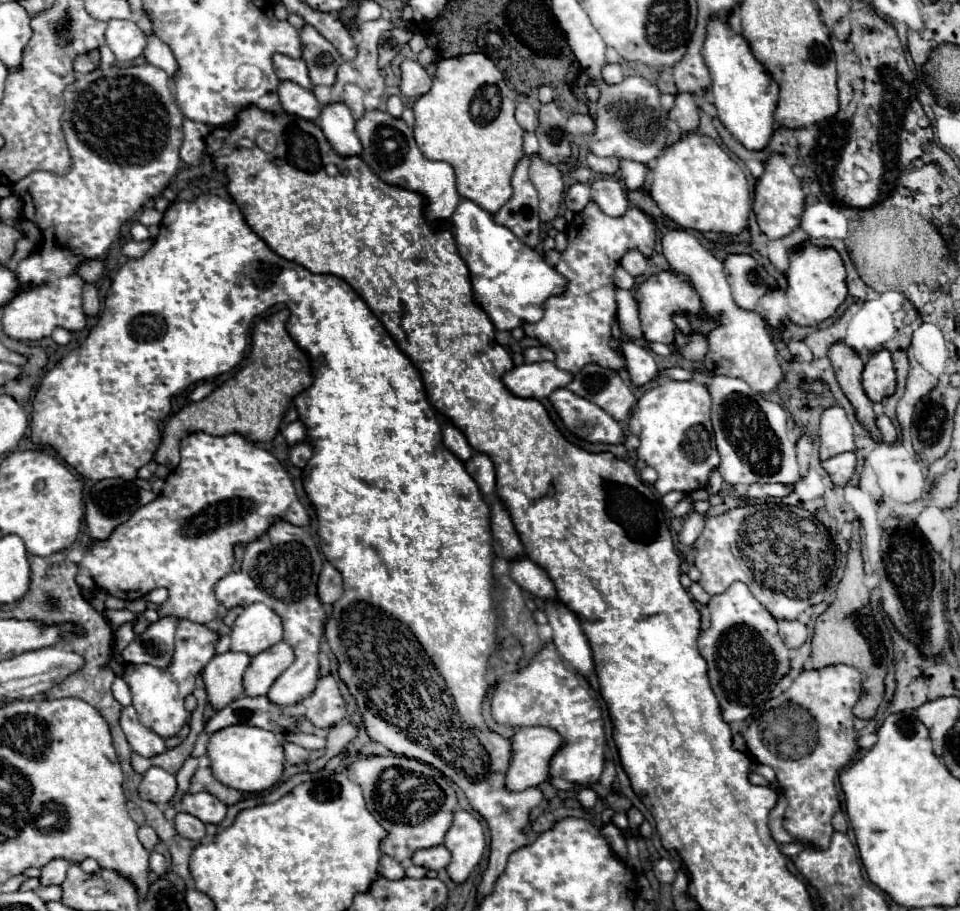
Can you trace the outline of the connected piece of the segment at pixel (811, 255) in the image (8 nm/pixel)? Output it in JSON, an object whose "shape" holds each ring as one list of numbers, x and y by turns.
{"shape":[[809,240,791,248,785,280,785,286,769,288,755,308,755,312,759,312,761,318,775,330,783,330,787,324,817,326,819,322,831,318,849,294,847,272,839,252,829,246,815,246]]}

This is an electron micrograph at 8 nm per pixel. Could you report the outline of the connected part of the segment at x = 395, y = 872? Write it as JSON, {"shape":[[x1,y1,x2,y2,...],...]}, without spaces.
{"shape":[[383,856,381,858,381,862,379,862,379,874,383,878,389,878,389,880,401,880,401,878,405,878,403,866,397,860,393,860,391,856]]}

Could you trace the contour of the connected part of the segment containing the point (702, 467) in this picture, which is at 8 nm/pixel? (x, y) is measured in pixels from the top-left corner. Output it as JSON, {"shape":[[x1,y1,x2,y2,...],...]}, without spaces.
{"shape":[[665,380,645,390,645,394,639,398,637,410,631,414,629,420,629,430,641,440,637,456,659,474,655,488,661,496,673,490,689,494,693,490,707,488,711,470,719,466,709,408,711,396,707,388,693,380]]}

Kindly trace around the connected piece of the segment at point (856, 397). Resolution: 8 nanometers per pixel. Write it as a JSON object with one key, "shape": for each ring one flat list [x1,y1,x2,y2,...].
{"shape":[[843,342,833,344,829,356,831,356,831,364,835,368,837,382,843,390,843,394,847,396,847,400,853,404,857,420,865,426,869,438,873,438,875,442,881,442,881,434,875,424,877,414,873,412,873,402,867,398,867,394,861,386,863,360,851,348,847,348]]}

